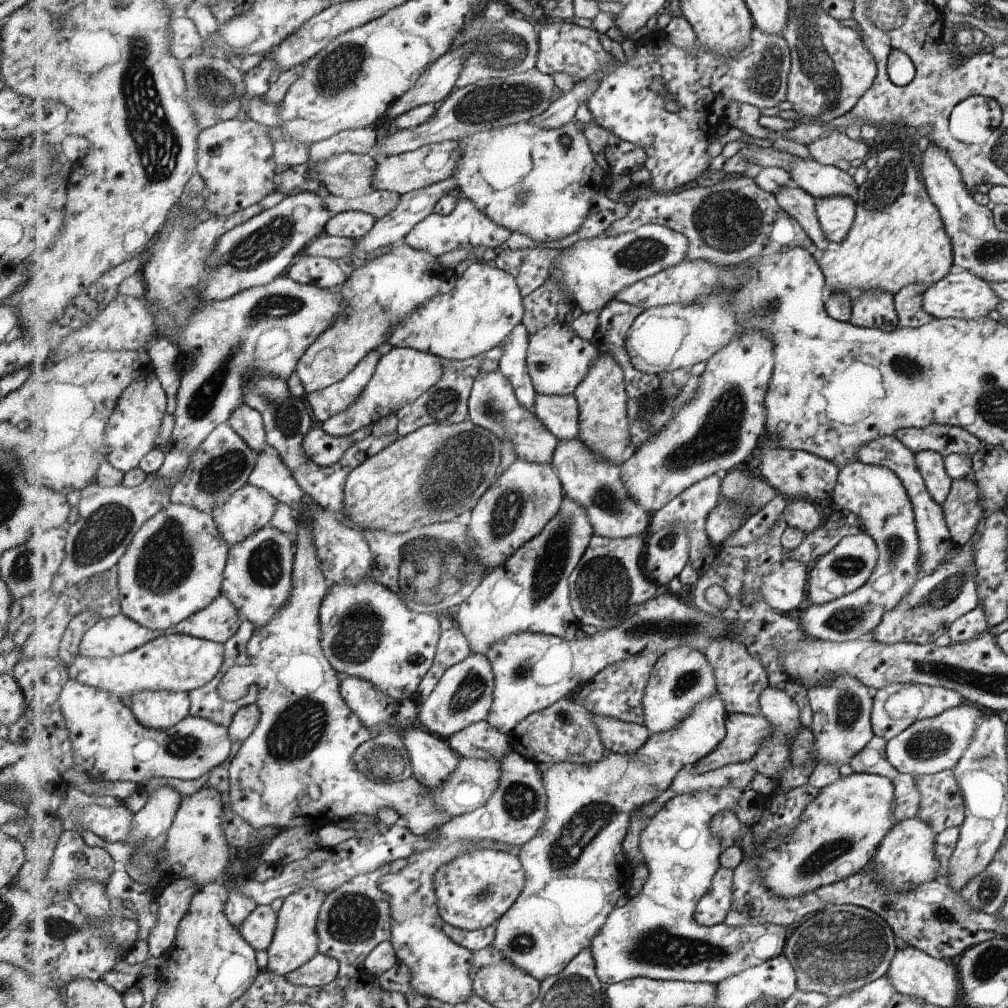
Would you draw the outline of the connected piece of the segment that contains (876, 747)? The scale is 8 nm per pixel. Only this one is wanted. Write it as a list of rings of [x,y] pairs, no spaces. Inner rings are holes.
[[[875,735],[859,754],[855,754],[850,765],[855,773],[871,773],[893,779],[898,772],[887,762],[885,750],[886,740]]]

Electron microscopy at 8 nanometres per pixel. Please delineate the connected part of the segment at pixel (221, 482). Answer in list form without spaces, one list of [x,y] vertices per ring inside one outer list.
[[[230,422],[217,426],[192,456],[185,478],[174,485],[173,492],[169,496],[171,503],[188,504],[193,508],[212,513],[217,506],[229,502],[233,494],[249,483],[257,458],[259,453],[254,451],[236,430],[233,430]]]

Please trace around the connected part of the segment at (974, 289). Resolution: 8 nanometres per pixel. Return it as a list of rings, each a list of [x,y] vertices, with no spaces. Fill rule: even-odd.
[[[951,269],[940,281],[928,284],[929,288],[921,296],[921,306],[935,319],[977,320],[989,311],[996,310],[1001,300],[996,296],[988,282],[972,271]]]

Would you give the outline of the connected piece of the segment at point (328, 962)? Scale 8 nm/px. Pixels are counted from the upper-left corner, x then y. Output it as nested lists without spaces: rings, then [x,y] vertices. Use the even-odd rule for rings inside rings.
[[[317,953],[307,964],[287,974],[284,980],[288,985],[311,987],[317,991],[319,987],[340,979],[340,975],[340,962],[337,958]]]

